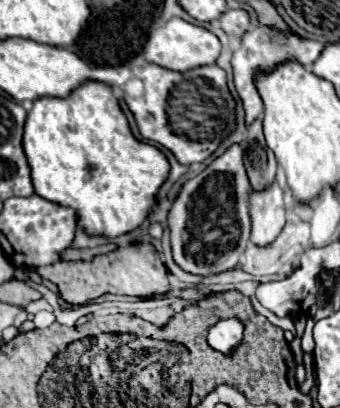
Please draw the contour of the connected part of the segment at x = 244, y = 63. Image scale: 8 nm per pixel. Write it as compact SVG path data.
M256 26L256 28L248 30L242 36L242 48L238 52L234 52L234 56L232 56L234 86L236 86L236 92L238 92L242 106L244 106L244 114L246 114L244 122L250 126L260 116L260 112L264 110L264 104L262 104L262 100L256 92L256 86L254 86L254 72L256 70L270 70L276 64L282 64L290 58L296 58L304 66L312 66L318 60L318 56L322 54L322 50L324 50L324 44L318 40L306 40L306 38L290 36L290 34L278 32L278 30L268 28L268 26Z

